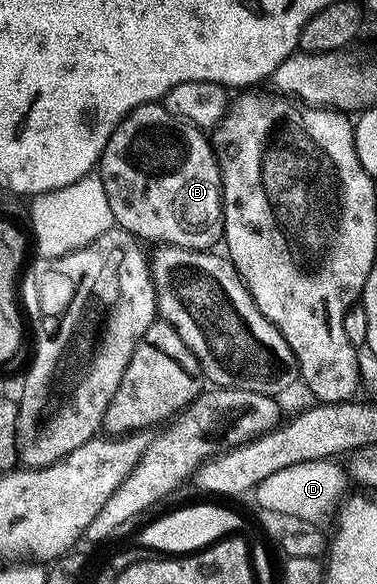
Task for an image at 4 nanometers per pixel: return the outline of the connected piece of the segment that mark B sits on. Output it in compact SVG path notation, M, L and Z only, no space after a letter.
M146 103L142 107L135 107L129 115L123 118L122 122L110 135L106 142L106 148L102 151L100 160L100 178L104 185L104 193L108 193L108 205L112 205L115 224L123 231L129 231L131 235L139 240L151 239L154 245L169 245L171 247L186 247L189 251L209 251L219 246L224 235L222 226L222 168L218 166L218 157L209 138L206 139L199 128L191 123L185 123L172 113L166 111L165 106L158 103Z

